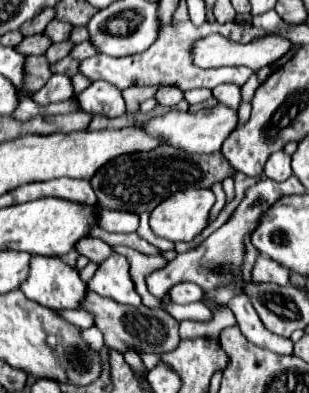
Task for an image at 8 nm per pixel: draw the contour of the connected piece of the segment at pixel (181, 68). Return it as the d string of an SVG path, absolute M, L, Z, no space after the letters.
M172 22L168 26L164 26L160 30L158 40L144 50L142 54L134 54L134 56L126 56L126 58L112 58L112 56L102 56L96 54L92 58L86 58L80 62L78 72L88 78L90 82L96 80L106 80L112 86L116 86L118 90L130 88L130 86L154 86L154 84L166 84L166 86L178 86L180 90L192 90L192 88L216 88L220 84L236 84L236 86L244 86L248 82L248 78L254 74L250 68L246 66L222 66L222 68L198 68L192 62L190 56L190 46L200 40L204 34L222 34L234 42L248 42L246 38L250 36L252 40L256 36L264 36L266 32L262 28L256 26L238 26L234 22L228 24L204 24L202 28L196 28L192 22Z

